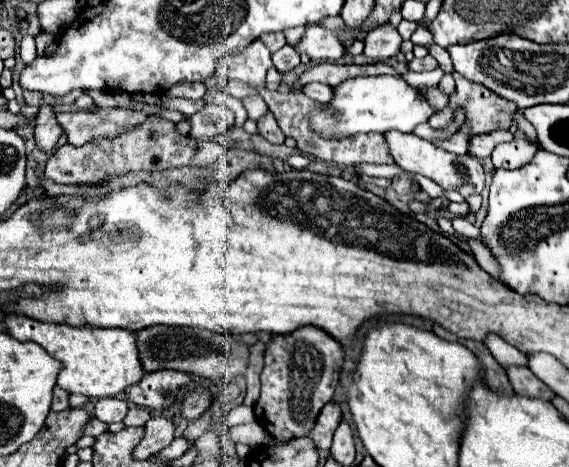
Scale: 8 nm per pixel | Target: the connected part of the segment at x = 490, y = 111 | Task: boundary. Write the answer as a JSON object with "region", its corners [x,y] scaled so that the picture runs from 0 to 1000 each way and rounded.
{"region":[[[798,154],[798,171],[801,171],[801,197],[791,206],[787,225],[770,242],[757,248],[752,259],[763,276],[780,276],[798,259],[798,240],[814,236],[819,244],[815,266],[826,274],[830,291],[844,291],[844,287],[858,287],[861,274],[868,274],[868,266],[886,266],[889,274],[896,270],[896,244],[907,236],[903,223],[896,223],[893,214],[882,214],[879,206],[868,206],[868,197],[861,197],[858,188],[833,180],[826,171],[819,171],[815,163],[805,163],[805,154]]]}

